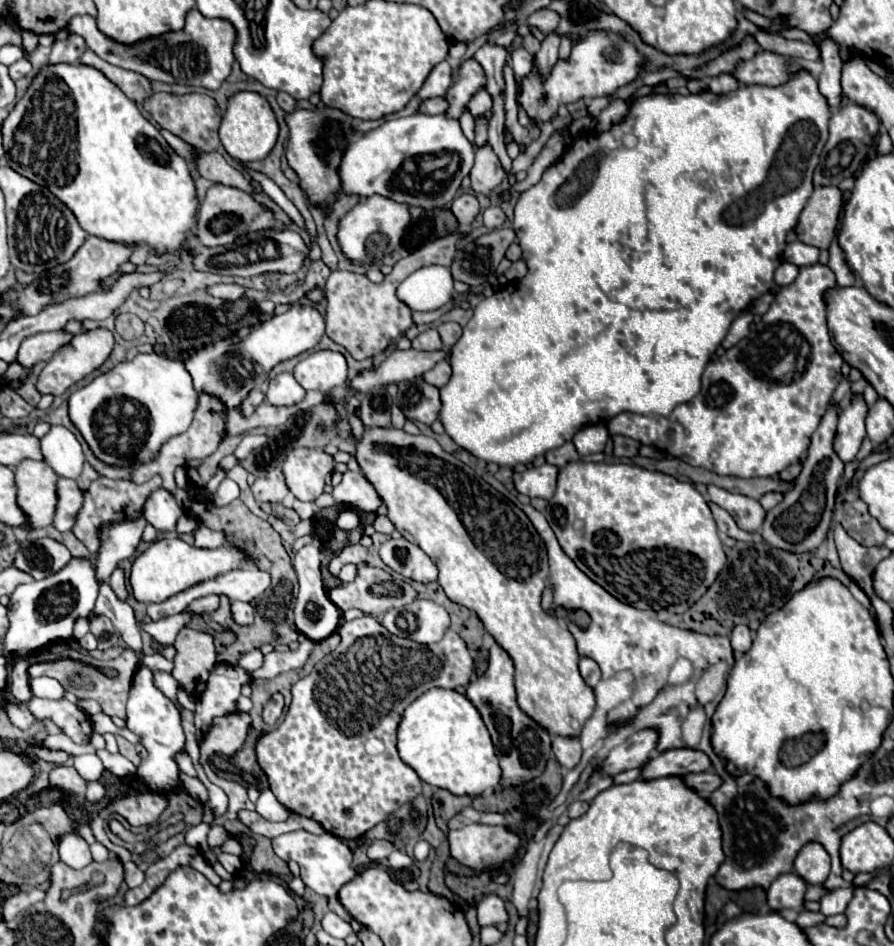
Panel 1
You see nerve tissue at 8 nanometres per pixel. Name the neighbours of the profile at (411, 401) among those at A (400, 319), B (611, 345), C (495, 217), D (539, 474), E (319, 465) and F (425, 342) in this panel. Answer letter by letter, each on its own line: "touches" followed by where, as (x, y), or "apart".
A: apart
B: touches (440, 403)
C: apart
D: apart
E: apart
F: apart

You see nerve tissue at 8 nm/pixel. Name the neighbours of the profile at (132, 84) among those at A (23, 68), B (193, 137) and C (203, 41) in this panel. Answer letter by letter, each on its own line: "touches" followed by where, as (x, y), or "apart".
A: apart
B: touches (146, 97)
C: touches (118, 65)

